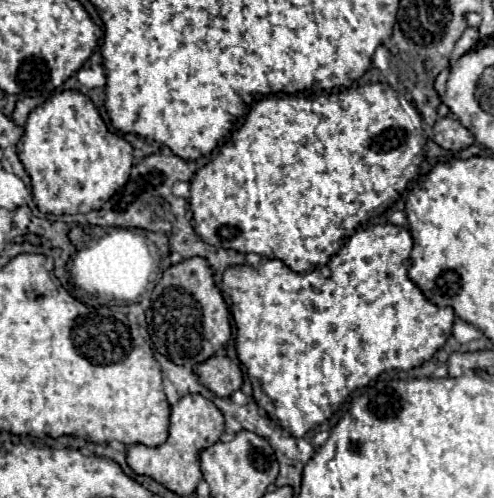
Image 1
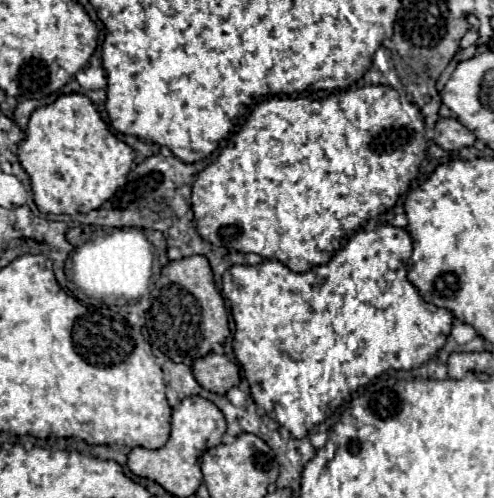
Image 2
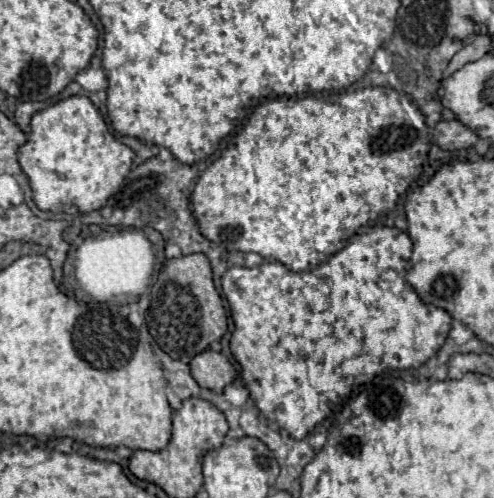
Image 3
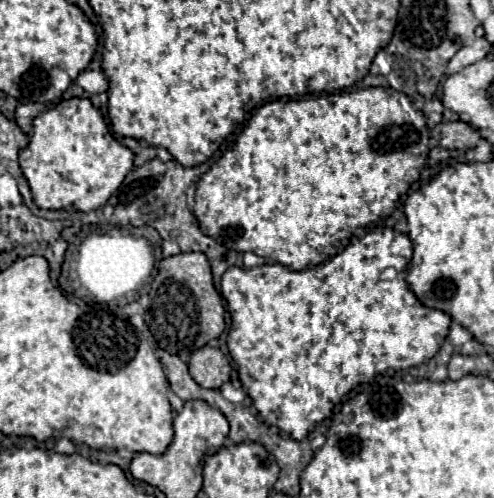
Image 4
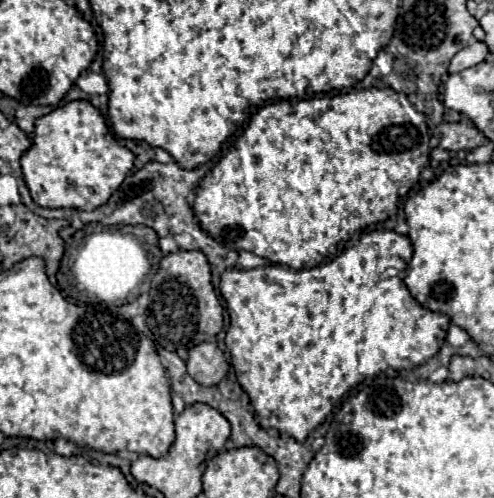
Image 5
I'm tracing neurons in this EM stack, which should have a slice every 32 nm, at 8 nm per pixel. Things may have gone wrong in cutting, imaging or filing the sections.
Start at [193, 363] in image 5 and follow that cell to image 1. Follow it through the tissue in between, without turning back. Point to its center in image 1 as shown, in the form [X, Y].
[220, 375]

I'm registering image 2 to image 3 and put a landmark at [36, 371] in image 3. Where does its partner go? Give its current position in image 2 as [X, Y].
[36, 371]

